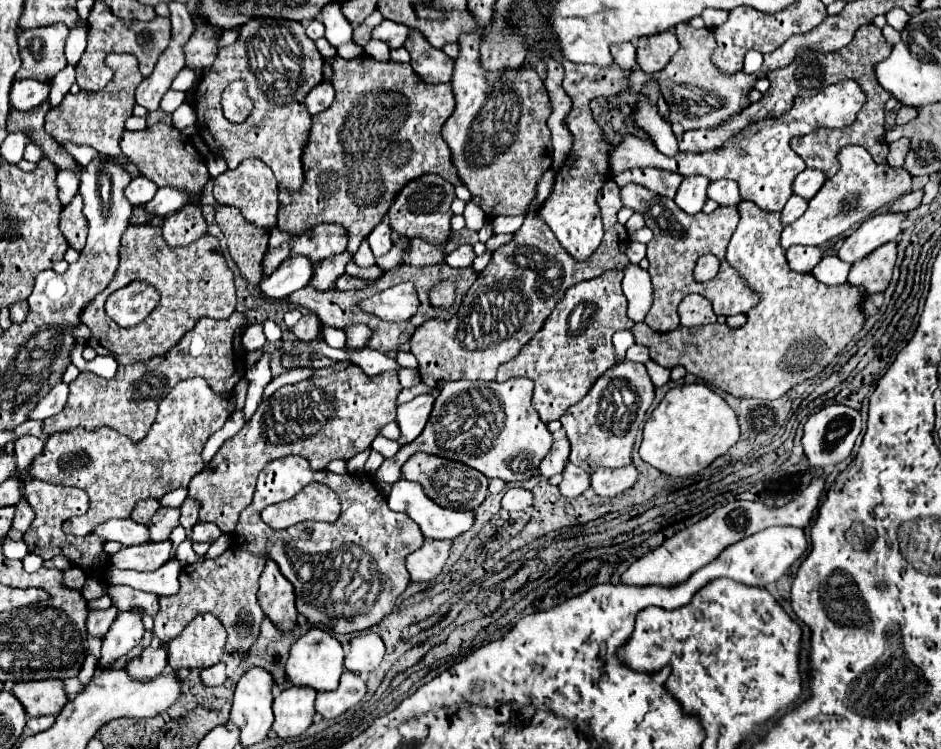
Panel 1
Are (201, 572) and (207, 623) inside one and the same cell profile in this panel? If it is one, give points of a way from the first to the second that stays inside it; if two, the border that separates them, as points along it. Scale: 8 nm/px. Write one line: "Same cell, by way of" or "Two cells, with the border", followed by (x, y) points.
Two cells, with the border (188, 624), (200, 613), (211, 613), (221, 619), (226, 630)

